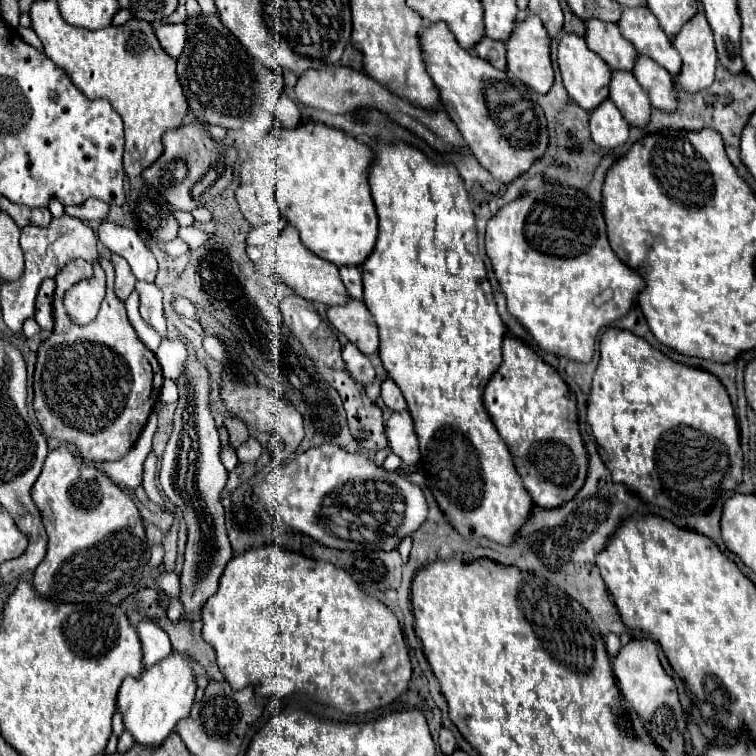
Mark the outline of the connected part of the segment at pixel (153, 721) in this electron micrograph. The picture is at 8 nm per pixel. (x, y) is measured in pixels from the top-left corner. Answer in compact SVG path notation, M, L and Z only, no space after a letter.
M170 652L164 660L144 670L140 678L126 678L118 690L118 712L124 722L124 730L134 738L134 744L144 748L158 748L172 734L174 726L190 714L194 704L194 676L190 668L190 656Z

